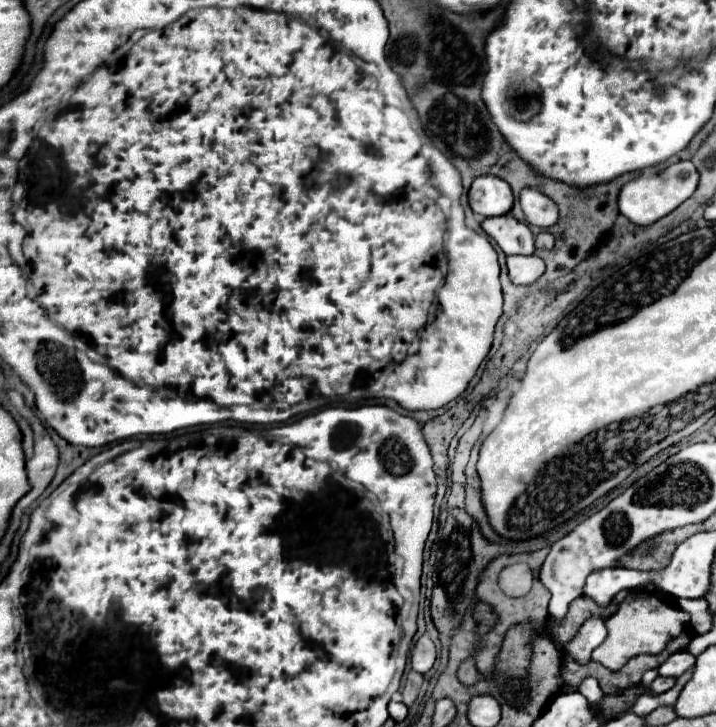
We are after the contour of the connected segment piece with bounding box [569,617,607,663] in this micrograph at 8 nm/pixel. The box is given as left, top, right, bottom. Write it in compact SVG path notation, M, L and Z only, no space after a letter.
M591 617L587 619L587 625L579 629L577 637L573 639L573 643L569 643L569 653L585 663L591 659L591 651L599 645L599 641L603 641L607 635L607 629L603 625L603 619L601 617Z

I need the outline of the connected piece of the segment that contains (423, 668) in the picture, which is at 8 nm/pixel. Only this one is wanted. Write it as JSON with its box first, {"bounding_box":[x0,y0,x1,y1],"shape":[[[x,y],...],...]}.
{"bounding_box":[411,635,435,673],"shape":[[[421,635],[415,643],[415,649],[411,653],[411,665],[417,673],[427,673],[435,663],[435,645],[429,639],[429,635]]]}

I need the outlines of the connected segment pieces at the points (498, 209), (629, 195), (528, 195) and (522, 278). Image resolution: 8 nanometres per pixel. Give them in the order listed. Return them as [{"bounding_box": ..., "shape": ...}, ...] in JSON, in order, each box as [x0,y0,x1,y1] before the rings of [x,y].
[{"bounding_box":[469,175,513,217],"shape":[[[479,175],[469,187],[469,205],[483,217],[505,215],[513,207],[511,187],[495,175]]]},{"bounding_box":[619,161,697,225],"shape":[[[679,161],[673,163],[669,167],[665,167],[663,171],[655,173],[655,175],[641,175],[633,181],[627,181],[621,191],[619,191],[619,213],[623,213],[629,221],[633,221],[635,225],[653,225],[655,221],[659,221],[661,217],[669,215],[673,209],[677,209],[685,199],[689,199],[693,195],[693,191],[697,189],[697,169],[691,161]]]},{"bounding_box":[521,187,559,227],"shape":[[[525,187],[521,191],[521,209],[527,217],[527,223],[529,225],[537,225],[537,227],[551,227],[557,223],[557,217],[559,217],[559,209],[557,205],[547,197],[543,195],[541,191],[533,189],[533,187]]]},{"bounding_box":[507,255,545,285],"shape":[[[509,255],[507,267],[515,285],[533,285],[545,271],[545,263],[537,255]]]}]

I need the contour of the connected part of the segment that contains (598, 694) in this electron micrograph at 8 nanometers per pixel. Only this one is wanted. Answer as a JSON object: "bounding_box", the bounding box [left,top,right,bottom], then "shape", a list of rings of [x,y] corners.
{"bounding_box":[579,677,603,707],"shape":[[[595,677],[585,679],[585,681],[581,683],[581,687],[579,687],[579,693],[585,695],[585,699],[589,701],[589,705],[593,705],[593,707],[601,707],[599,703],[601,703],[601,699],[603,699],[603,691],[599,689]]]}

